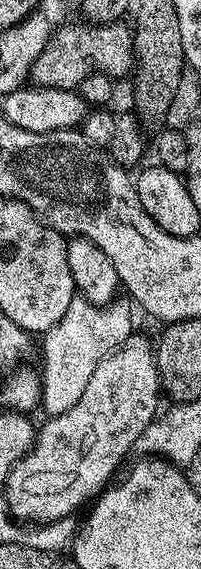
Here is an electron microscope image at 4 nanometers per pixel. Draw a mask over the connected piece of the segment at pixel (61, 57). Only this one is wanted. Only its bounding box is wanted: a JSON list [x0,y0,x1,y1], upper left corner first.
[31,22,130,89]

